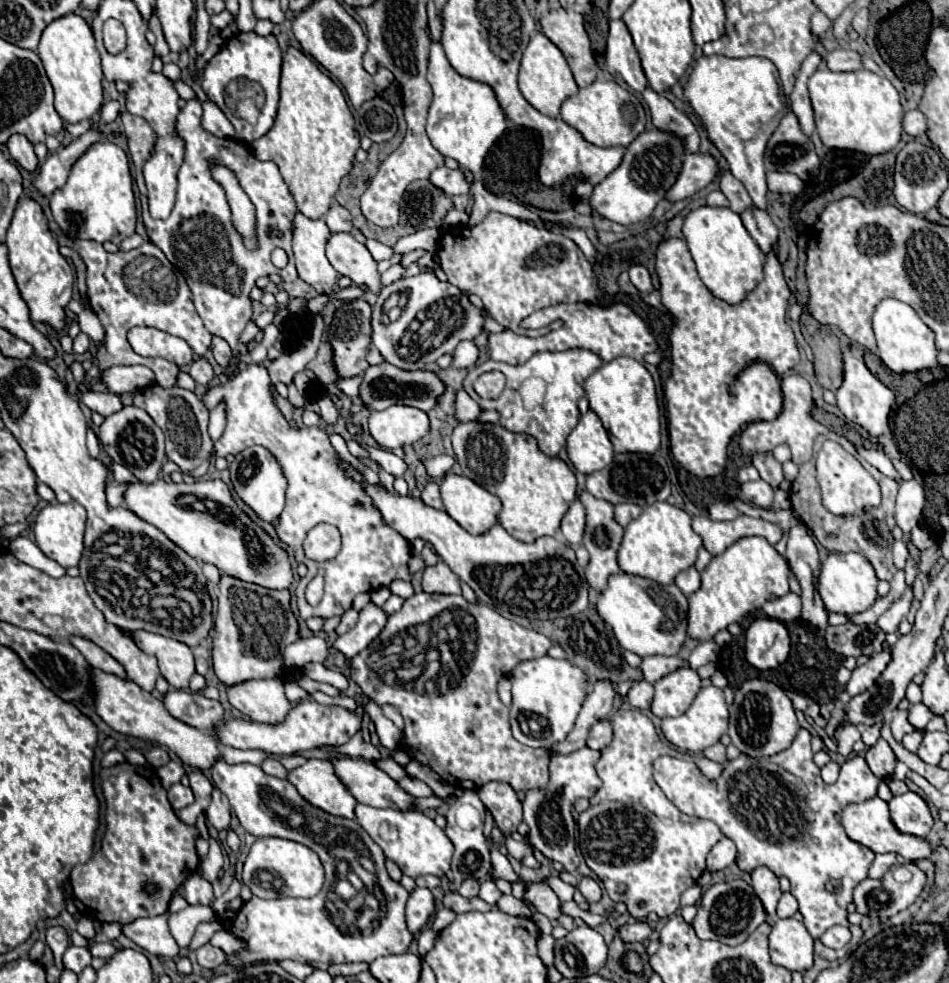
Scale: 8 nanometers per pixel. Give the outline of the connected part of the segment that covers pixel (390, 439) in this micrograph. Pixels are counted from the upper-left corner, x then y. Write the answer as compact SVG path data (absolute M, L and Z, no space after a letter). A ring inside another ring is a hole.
M393 405L385 411L373 411L369 415L369 435L383 449L395 449L407 443L415 443L427 433L427 413L415 407Z

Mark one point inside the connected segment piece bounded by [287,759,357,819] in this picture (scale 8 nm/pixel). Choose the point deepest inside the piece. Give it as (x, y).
(315, 781)

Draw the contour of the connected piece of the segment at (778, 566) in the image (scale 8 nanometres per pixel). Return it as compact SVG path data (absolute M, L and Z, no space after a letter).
M743 537L737 543L733 543L725 553L711 559L711 563L701 573L701 587L693 595L689 595L689 611L687 611L687 637L695 641L711 641L717 631L725 629L731 623L741 623L743 617L753 613L755 609L761 609L765 601L777 599L789 591L789 579L791 571L787 561L771 547L763 537Z

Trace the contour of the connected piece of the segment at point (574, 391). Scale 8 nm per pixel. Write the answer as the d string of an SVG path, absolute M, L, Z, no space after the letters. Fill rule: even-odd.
M569 349L569 351L561 351L561 353L535 353L527 363L523 365L507 365L507 363L499 363L499 361L485 361L481 365L475 365L469 369L467 377L463 379L463 389L471 395L473 401L477 401L477 405L481 409L495 409L501 419L499 425L505 427L511 433L525 433L537 439L539 449L547 455L547 457L557 457L559 451L565 447L565 439L569 435L569 431L577 425L579 421L579 409L577 409L577 401L585 395L583 393L583 381L601 367L601 359L595 353L583 351L583 349ZM485 371L501 371L507 377L507 385L503 389L503 393L497 399L491 401L483 401L481 397L477 397L477 393L473 391L473 381L485 373ZM527 377L541 377L547 383L547 393L545 393L545 401L543 405L527 411L521 403L521 397L517 393L521 381L525 381Z

